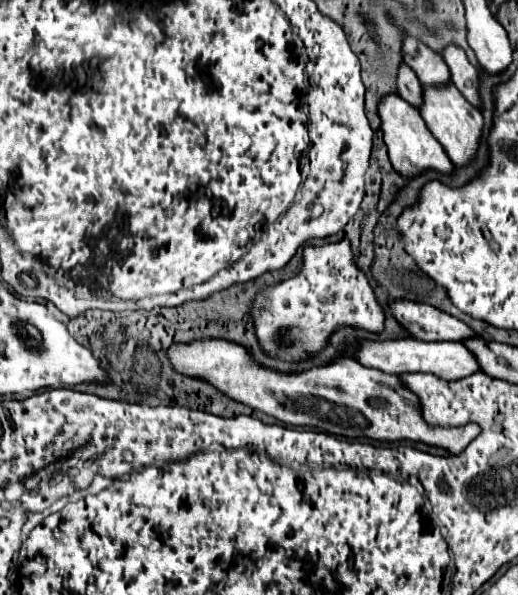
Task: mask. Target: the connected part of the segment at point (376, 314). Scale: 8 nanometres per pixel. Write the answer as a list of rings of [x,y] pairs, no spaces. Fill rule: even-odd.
[[[349,241],[305,247],[303,261],[303,271],[299,271],[299,275],[267,287],[255,299],[253,317],[257,337],[271,357],[299,361],[315,355],[327,343],[327,335],[341,325],[363,327],[373,333],[383,331],[385,315],[375,301],[367,277],[353,261]]]

